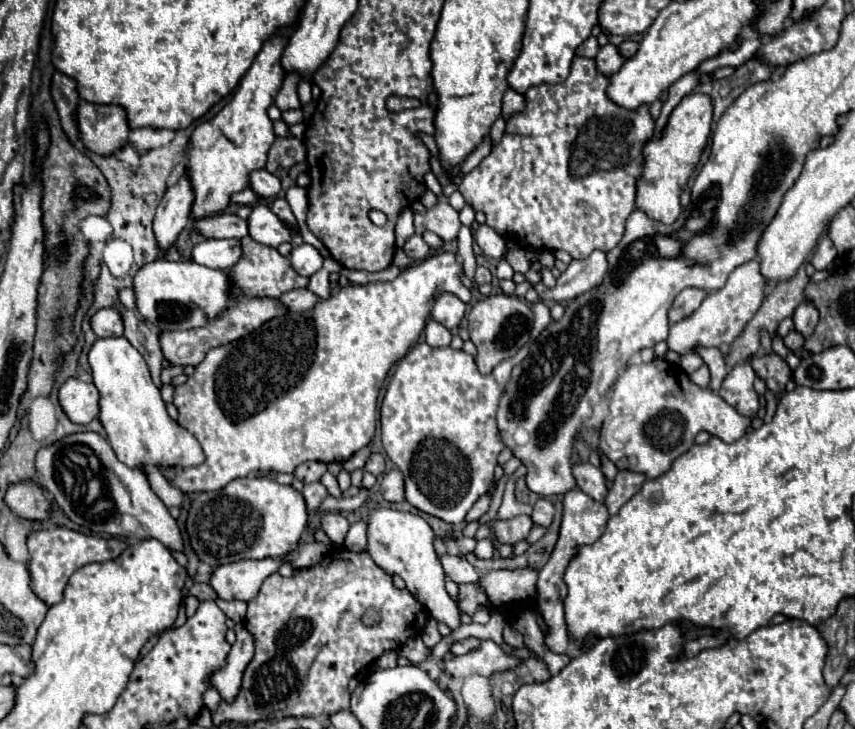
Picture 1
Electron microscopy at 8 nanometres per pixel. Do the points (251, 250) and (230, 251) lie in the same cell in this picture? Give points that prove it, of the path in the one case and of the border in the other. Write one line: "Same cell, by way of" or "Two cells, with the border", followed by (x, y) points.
Two cells, with the border (228, 271), (230, 271), (230, 268), (232, 268), (234, 264), (238, 263), (238, 260), (242, 255), (242, 247), (240, 244), (240, 240)

